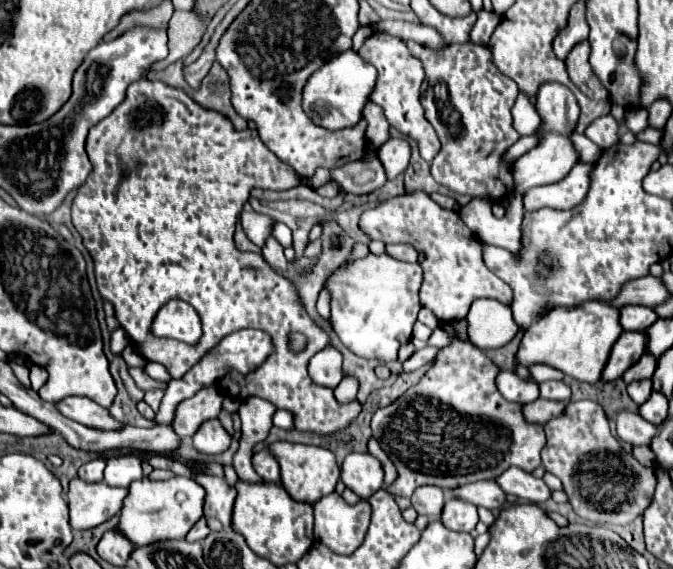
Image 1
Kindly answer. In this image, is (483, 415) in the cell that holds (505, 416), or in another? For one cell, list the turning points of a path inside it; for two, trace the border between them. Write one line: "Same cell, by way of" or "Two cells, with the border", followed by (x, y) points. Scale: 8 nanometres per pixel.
Same cell, by way of (493, 414)

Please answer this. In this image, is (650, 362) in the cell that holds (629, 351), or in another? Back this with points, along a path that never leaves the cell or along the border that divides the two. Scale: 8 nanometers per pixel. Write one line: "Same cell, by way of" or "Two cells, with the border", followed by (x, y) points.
Two cells, with the border (622, 377), (628, 371), (628, 368), (630, 368), (630, 366), (633, 366), (645, 354), (645, 351), (647, 351)

